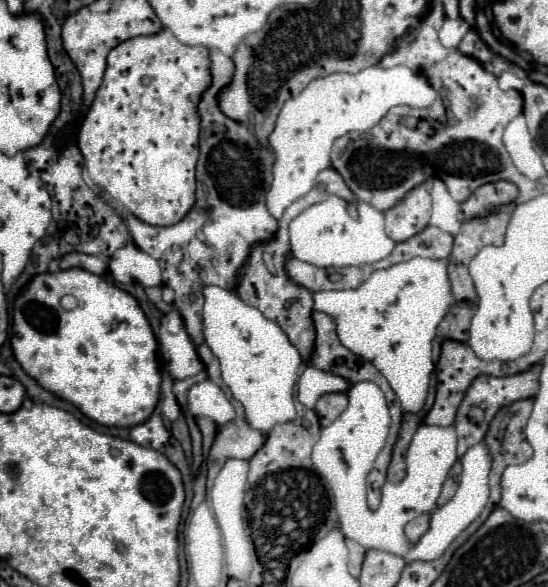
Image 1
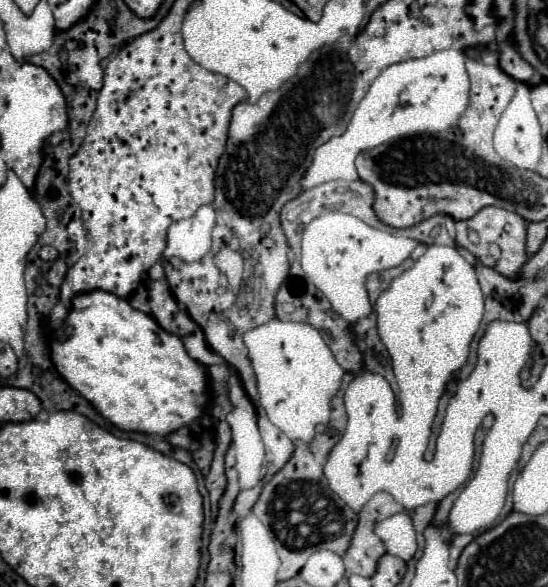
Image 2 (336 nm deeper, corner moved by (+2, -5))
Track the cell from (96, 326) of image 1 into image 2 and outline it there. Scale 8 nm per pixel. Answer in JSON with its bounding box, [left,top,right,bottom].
[49,291,207,435]

